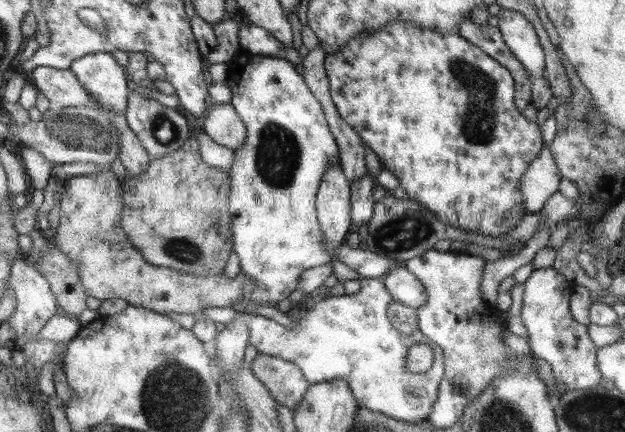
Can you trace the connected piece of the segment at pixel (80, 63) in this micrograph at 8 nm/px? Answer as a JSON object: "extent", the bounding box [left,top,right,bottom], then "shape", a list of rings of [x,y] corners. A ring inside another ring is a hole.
{"extent":[69,53,128,113],"shape":[[[92,53],[75,59],[69,69],[76,75],[80,84],[103,109],[113,113],[124,113],[128,105],[127,77],[125,66],[120,65],[111,53]]]}

